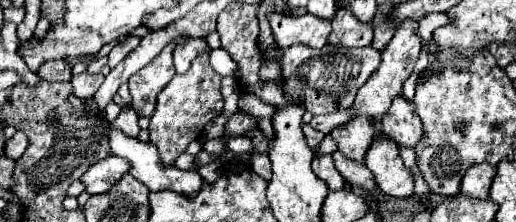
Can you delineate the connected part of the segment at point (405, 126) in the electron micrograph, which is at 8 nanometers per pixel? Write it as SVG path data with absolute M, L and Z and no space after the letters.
M403 96L395 98L389 112L381 120L381 130L399 146L415 148L415 144L421 140L423 128L413 102L407 102Z

